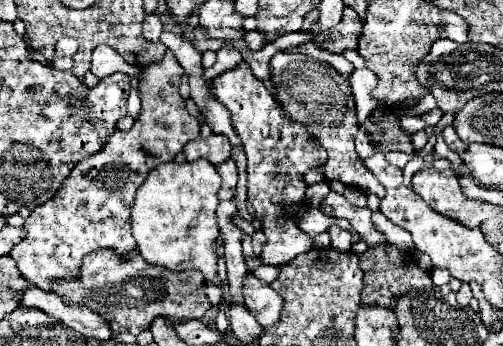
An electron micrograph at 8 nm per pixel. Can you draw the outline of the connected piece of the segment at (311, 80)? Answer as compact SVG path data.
M279 51L271 59L271 79L283 109L289 111L289 115L297 123L305 125L307 131L313 133L319 139L319 143L327 149L327 165L323 165L325 177L329 181L335 179L345 185L371 191L379 199L383 199L385 189L373 177L373 173L363 167L359 155L355 153L355 133L359 127L355 115L355 99L349 81L343 75L339 75L329 63L315 61L309 55L285 51Z

